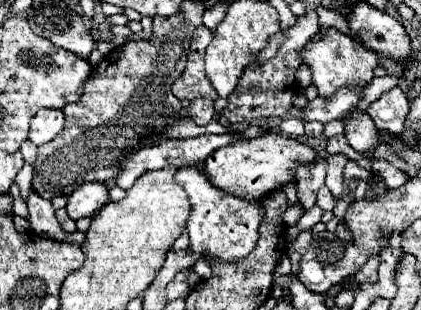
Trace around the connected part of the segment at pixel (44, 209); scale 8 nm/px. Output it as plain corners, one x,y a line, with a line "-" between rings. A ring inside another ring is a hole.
33,190
29,194
29,198
27,198
27,208
29,208
29,222
31,222
31,230
33,232
37,232
41,236
47,236
47,238
53,238
53,240
71,242
71,244
77,244
77,246
83,244
85,234
81,234
81,232
77,232
77,234
65,234
59,228
59,222
55,218
55,210
53,210
51,202
45,200
45,198
41,198

